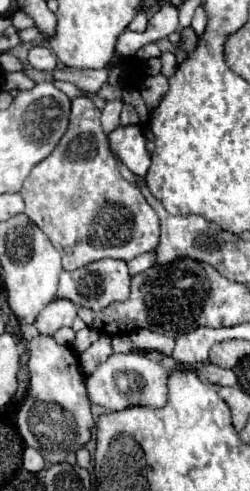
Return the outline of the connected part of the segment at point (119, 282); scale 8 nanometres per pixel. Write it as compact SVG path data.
M100 259L94 263L88 263L86 267L80 267L76 271L62 271L60 273L60 287L58 297L70 299L80 307L90 307L94 311L108 307L108 303L124 301L130 295L130 273L128 263L120 259Z

